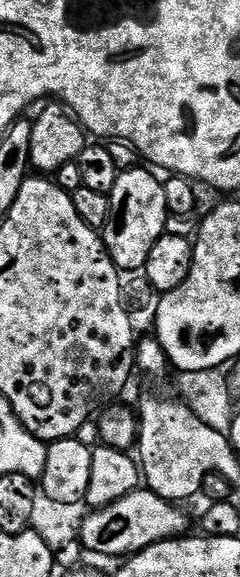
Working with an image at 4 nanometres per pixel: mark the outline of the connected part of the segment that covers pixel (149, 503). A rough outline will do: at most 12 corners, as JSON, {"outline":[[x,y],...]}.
{"outline":[[148,487],[82,523],[79,545],[128,558],[190,532],[184,508]]}

